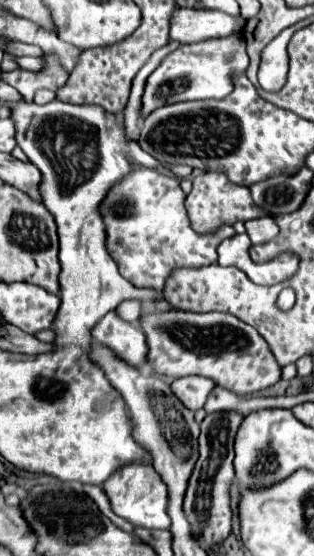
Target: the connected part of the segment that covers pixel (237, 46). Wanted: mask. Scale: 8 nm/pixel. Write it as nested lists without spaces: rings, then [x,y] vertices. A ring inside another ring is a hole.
[[[240,34],[182,44],[178,50],[170,52],[148,76],[142,96],[142,116],[148,116],[156,108],[184,100],[208,100],[228,96],[228,92],[232,92],[232,74],[246,70],[248,60],[250,58],[246,54],[246,44]]]

